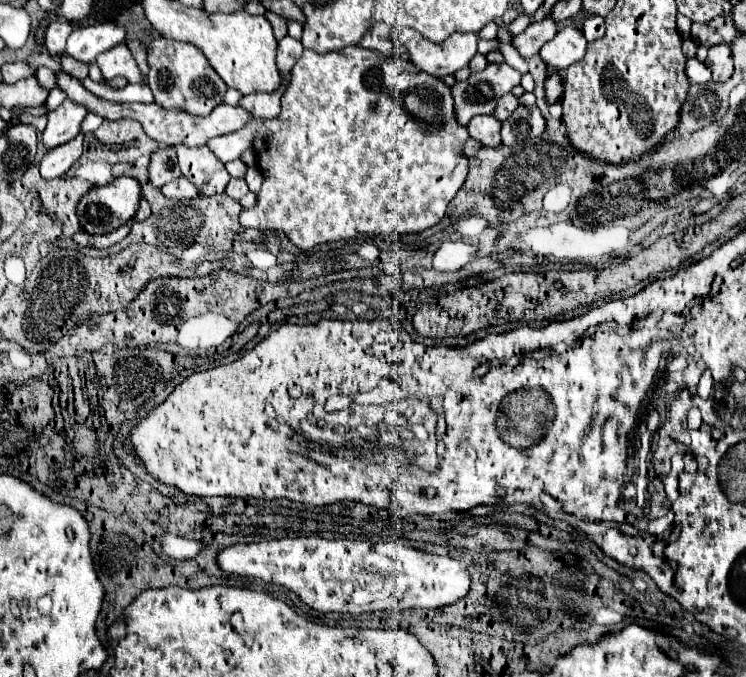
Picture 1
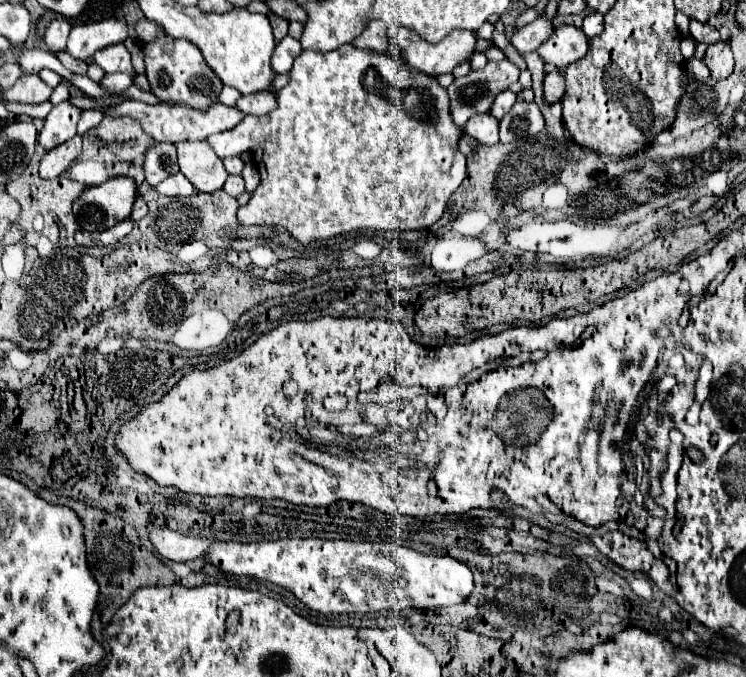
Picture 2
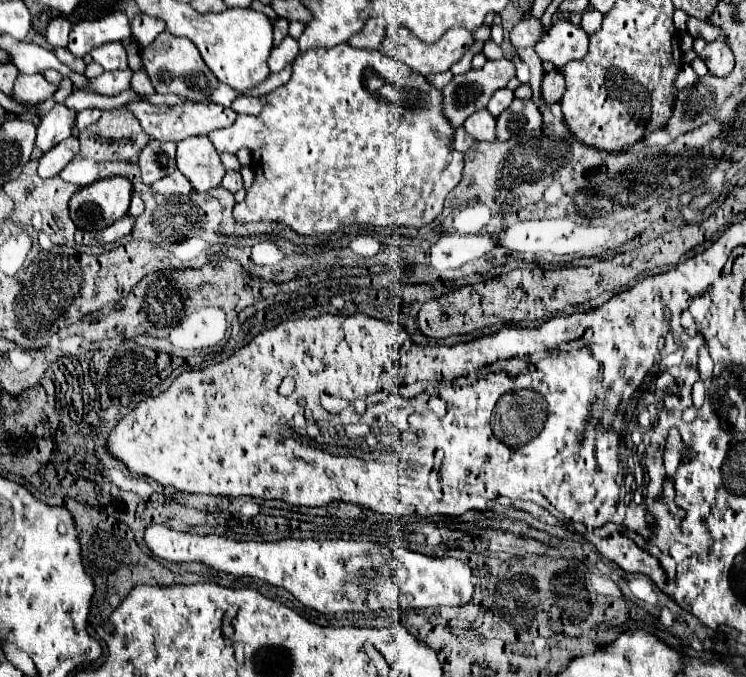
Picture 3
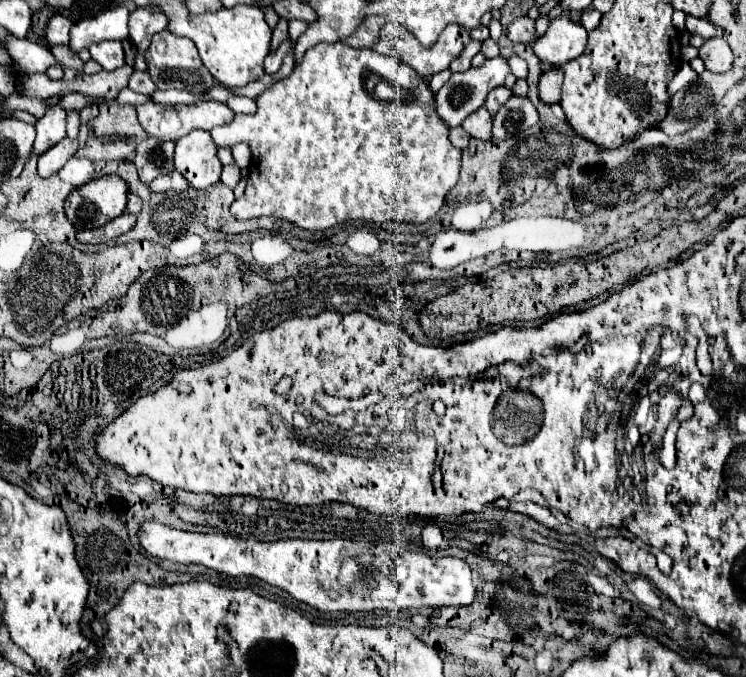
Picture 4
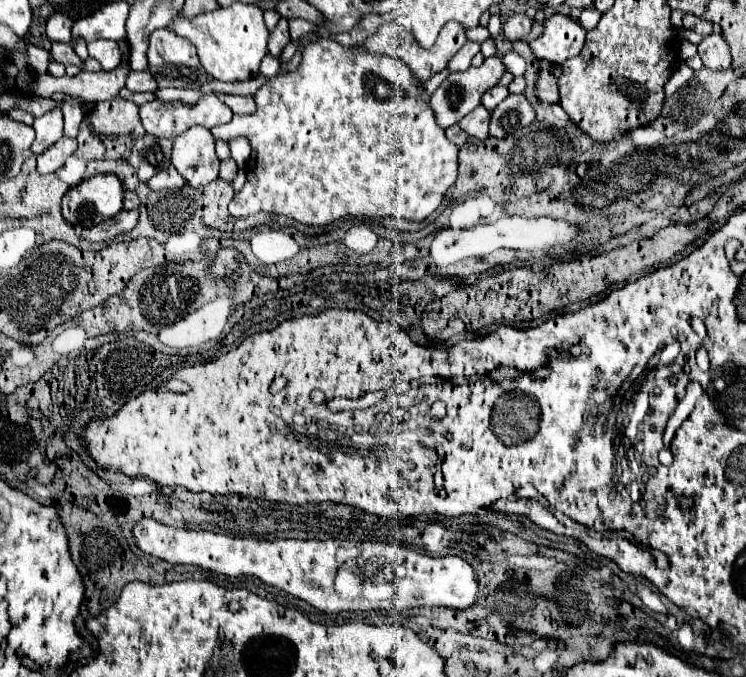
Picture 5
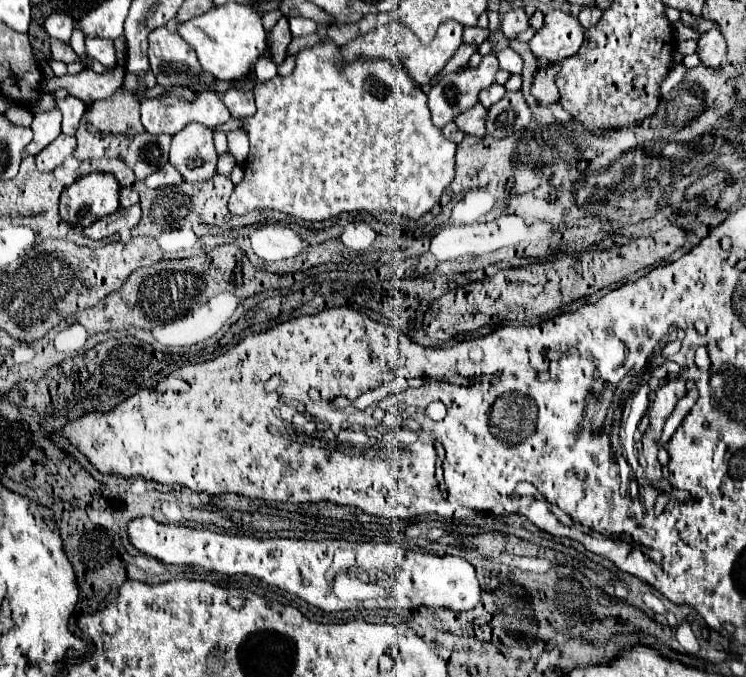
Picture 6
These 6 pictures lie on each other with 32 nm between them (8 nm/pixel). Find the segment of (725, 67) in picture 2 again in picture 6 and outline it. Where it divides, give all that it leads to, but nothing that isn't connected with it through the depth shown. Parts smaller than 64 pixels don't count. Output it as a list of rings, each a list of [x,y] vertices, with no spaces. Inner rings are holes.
[[[712,28],[710,32],[702,34],[698,40],[696,52],[698,52],[702,64],[708,68],[718,68],[720,64],[724,64],[726,56],[728,56],[728,48],[726,48],[726,40],[720,34],[720,30]]]

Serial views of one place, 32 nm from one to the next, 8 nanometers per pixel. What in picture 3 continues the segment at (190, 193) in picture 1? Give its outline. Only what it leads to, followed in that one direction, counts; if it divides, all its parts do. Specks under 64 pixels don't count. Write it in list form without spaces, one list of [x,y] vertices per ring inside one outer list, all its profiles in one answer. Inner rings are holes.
[[[178,170],[168,174],[166,178],[158,180],[156,184],[152,184],[152,190],[158,194],[190,194],[192,192],[192,184],[188,184],[188,178],[182,176]]]

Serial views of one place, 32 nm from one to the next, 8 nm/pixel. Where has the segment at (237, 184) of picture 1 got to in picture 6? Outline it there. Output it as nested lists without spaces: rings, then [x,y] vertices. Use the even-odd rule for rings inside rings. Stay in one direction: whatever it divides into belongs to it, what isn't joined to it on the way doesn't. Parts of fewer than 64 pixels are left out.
[[[226,154],[226,156],[220,156],[220,160],[218,160],[218,172],[222,174],[222,176],[228,176],[230,178],[230,174],[232,174],[232,168],[236,166],[236,160],[234,160],[234,156],[232,154]]]

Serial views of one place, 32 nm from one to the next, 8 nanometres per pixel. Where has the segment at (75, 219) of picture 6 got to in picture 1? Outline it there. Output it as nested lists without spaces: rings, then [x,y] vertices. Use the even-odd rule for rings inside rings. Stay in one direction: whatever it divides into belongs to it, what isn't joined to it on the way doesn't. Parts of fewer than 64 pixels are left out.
[[[116,178],[114,182],[106,186],[96,186],[92,188],[78,206],[78,216],[82,222],[82,228],[90,234],[104,234],[104,232],[114,232],[116,228],[128,224],[134,220],[138,206],[140,206],[140,184],[134,178]]]

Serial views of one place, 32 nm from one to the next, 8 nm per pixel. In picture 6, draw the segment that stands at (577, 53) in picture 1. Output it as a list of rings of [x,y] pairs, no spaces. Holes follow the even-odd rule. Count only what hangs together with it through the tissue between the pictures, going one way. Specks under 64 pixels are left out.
[[[552,10],[544,16],[544,26],[530,40],[530,48],[536,58],[546,58],[548,62],[562,62],[574,56],[584,42],[584,28],[578,18],[564,14],[562,10]]]

